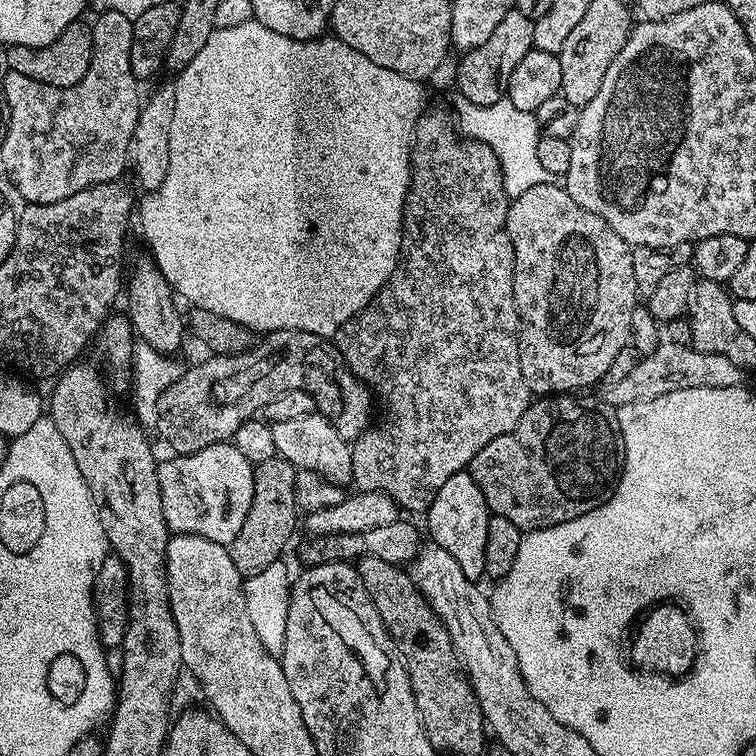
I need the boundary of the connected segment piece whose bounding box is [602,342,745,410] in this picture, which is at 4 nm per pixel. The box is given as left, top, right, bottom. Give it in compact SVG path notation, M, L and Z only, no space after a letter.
M662 342L654 354L640 357L634 371L621 379L619 383L603 389L602 399L605 404L619 410L622 406L639 400L662 398L662 394L674 394L674 390L694 390L695 388L739 388L745 383L745 369L739 364L730 362L722 354L703 352L692 346L674 346Z

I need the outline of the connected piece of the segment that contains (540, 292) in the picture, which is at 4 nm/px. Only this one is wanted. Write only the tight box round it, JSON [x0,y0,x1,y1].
[506,183,638,394]

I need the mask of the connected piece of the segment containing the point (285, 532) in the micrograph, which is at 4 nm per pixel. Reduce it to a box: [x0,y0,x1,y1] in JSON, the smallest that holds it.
[227,455,297,578]

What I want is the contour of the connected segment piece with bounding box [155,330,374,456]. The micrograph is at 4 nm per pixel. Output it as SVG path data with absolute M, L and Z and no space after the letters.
M278 330L277 332L269 332L261 335L259 339L253 343L251 348L248 348L242 354L230 354L229 356L217 356L215 354L207 357L209 360L204 360L201 364L196 364L193 368L190 366L185 367L181 374L173 385L170 385L168 389L162 393L160 401L158 402L158 422L155 426L155 431L160 432L160 436L169 444L173 449L173 453L185 456L191 452L197 452L202 450L206 446L214 446L215 444L223 444L231 441L235 437L238 426L242 426L242 422L253 419L264 407L266 407L271 400L278 398L278 394L282 394L286 390L306 390L306 394L310 394L314 398L316 403L316 412L319 415L327 418L329 422L338 430L338 434L346 441L356 440L367 432L370 425L373 423L372 420L372 400L374 404L374 393L367 384L357 380L356 375L348 368L348 363L340 357L340 353L336 351L335 343L329 342L325 337L315 336L309 332L303 332L302 330Z

